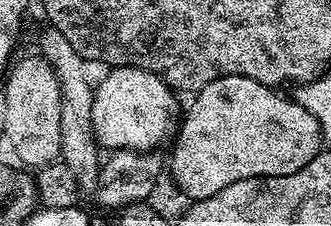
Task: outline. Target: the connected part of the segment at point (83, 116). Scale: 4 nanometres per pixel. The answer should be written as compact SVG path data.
M47 29L40 41L39 47L42 58L46 59L55 68L55 74L59 77L59 85L63 89L63 104L61 105L61 137L60 160L69 167L78 186L83 183L91 183L91 193L98 185L99 168L101 156L98 144L95 142L95 135L91 123L91 101L95 94L95 88L99 86L100 80L105 74L104 64L83 59L65 41L60 31Z

